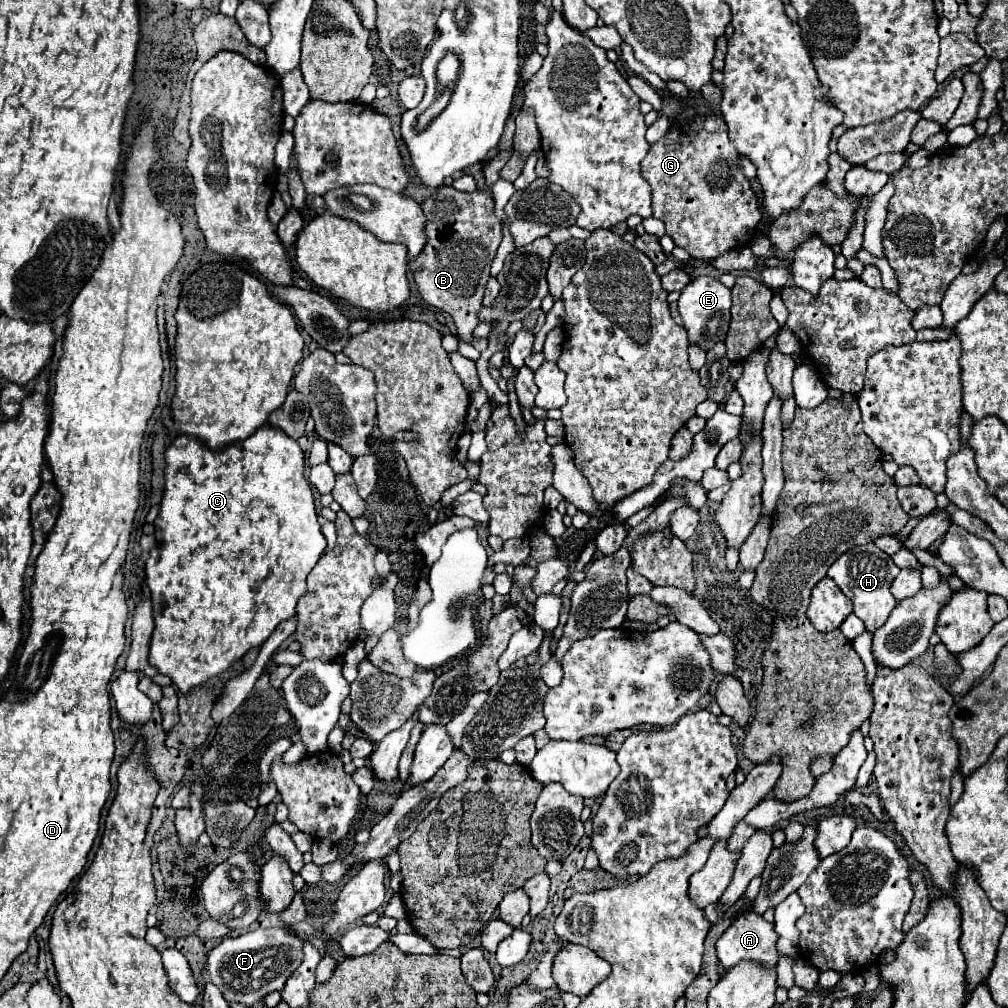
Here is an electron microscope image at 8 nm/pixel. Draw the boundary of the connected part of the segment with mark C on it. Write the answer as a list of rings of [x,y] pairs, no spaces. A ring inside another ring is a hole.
[[[265,423],[263,427],[259,427],[251,437],[247,437],[245,441],[235,441],[231,445],[227,445],[221,451],[213,451],[207,445],[203,445],[197,437],[191,435],[179,435],[165,453],[167,459],[167,467],[165,467],[165,485],[167,491],[163,495],[161,501],[161,509],[159,509],[159,517],[155,519],[157,525],[157,545],[151,549],[145,571],[147,571],[147,585],[151,589],[151,601],[153,601],[153,619],[155,619],[155,631],[151,637],[151,651],[149,651],[149,663],[153,667],[159,669],[159,673],[167,675],[173,679],[173,683],[177,683],[177,687],[187,693],[189,689],[193,689],[195,685],[209,681],[211,677],[221,675],[223,671],[227,671],[231,667],[233,661],[241,659],[251,647],[263,645],[265,639],[273,633],[273,629],[295,615],[295,605],[299,601],[301,595],[307,593],[307,573],[311,571],[311,567],[315,567],[315,563],[319,561],[319,557],[323,555],[327,541],[321,533],[321,525],[317,521],[317,511],[313,505],[313,493],[311,487],[305,479],[305,459],[303,459],[303,451],[299,447],[297,441],[293,441],[291,437],[279,433],[279,427],[271,427],[269,423]]]

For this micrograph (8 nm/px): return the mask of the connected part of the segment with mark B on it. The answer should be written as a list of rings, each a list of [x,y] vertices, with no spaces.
[[[439,187],[435,195],[431,195],[425,203],[423,203],[423,213],[427,217],[427,245],[423,249],[423,253],[413,259],[409,263],[409,269],[413,271],[413,279],[417,283],[417,289],[421,293],[421,297],[441,309],[447,311],[455,325],[457,325],[457,335],[463,337],[465,341],[471,341],[473,337],[473,329],[477,325],[477,313],[481,309],[481,299],[485,293],[485,285],[489,279],[489,269],[491,263],[495,259],[497,247],[501,243],[501,221],[495,217],[493,213],[493,199],[481,191],[475,193],[459,193],[453,187]]]

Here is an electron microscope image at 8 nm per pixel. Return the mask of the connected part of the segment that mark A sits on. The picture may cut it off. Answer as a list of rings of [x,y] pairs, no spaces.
[[[743,911],[717,941],[717,957],[727,971],[739,961],[755,961],[773,969],[779,961],[775,943],[773,923],[767,923],[753,911]]]

